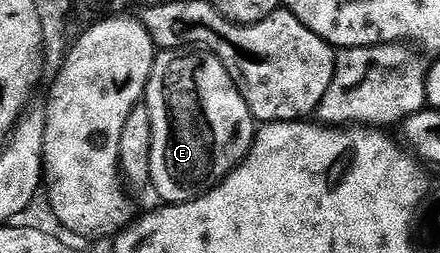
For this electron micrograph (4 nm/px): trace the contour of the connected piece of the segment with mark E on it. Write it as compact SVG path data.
M162 50L155 55L144 97L152 118L150 184L167 205L187 204L218 187L242 165L256 135L254 116L238 93L238 87L234 85L222 59L205 50L189 51Z

